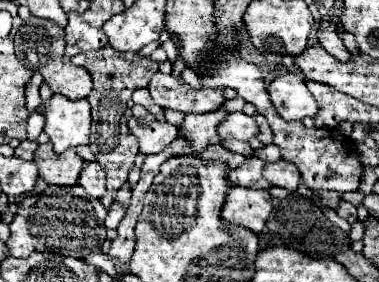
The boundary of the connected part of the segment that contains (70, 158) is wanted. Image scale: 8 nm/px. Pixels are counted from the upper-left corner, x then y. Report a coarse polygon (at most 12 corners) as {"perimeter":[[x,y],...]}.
{"perimeter":[[52,144],[34,152],[46,184],[74,186],[82,158],[74,150],[56,154]]}

